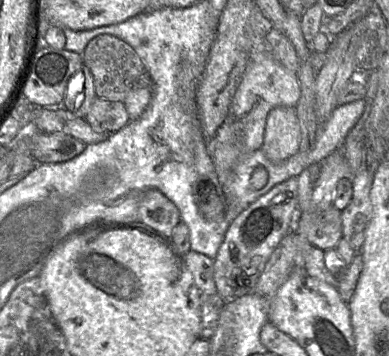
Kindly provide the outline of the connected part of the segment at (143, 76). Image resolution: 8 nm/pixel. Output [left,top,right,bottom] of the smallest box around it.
[83,34,153,102]

